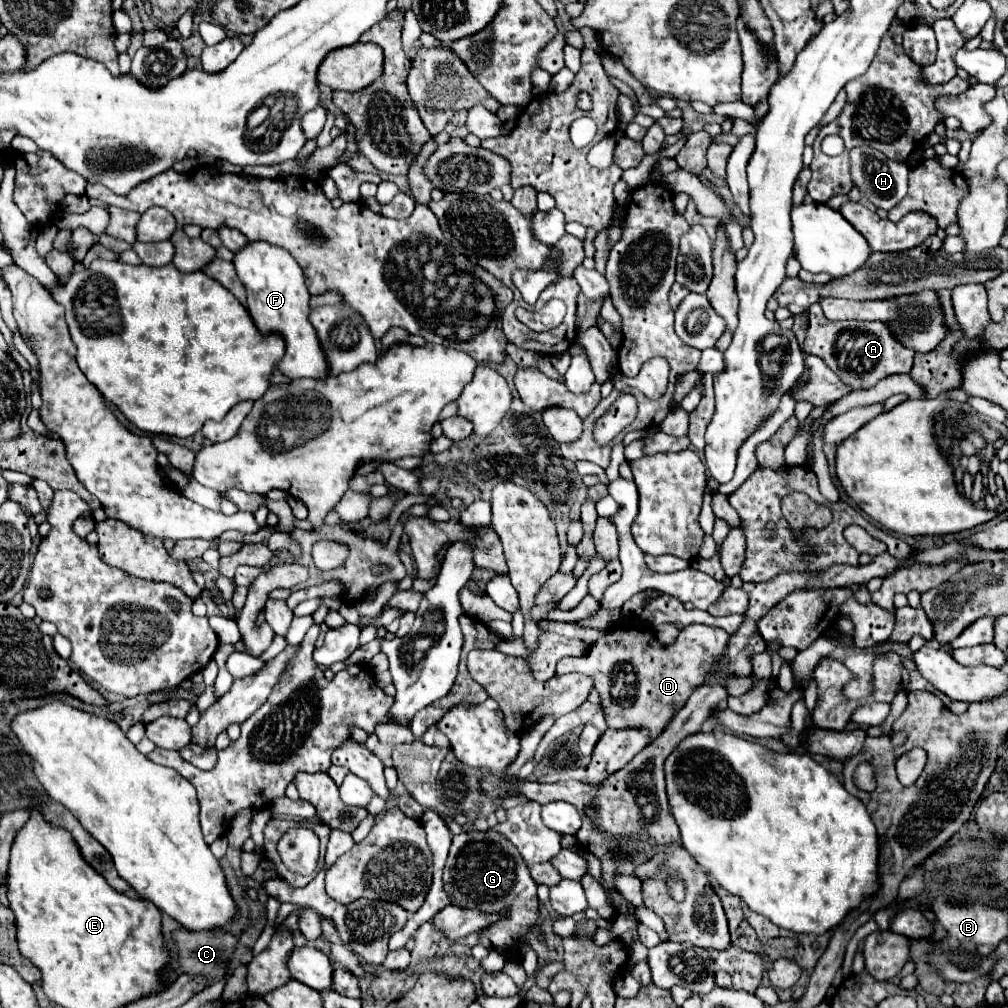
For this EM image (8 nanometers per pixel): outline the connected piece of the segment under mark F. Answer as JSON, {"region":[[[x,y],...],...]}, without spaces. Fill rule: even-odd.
{"region":[[[254,241],[234,255],[234,267],[240,281],[246,285],[248,311],[260,333],[262,335],[276,333],[286,343],[286,353],[276,363],[276,369],[288,379],[300,379],[300,377],[326,379],[330,375],[328,373],[330,367],[324,349],[320,345],[320,339],[316,335],[316,329],[308,319],[310,293],[306,289],[300,265],[290,257],[288,251],[274,247],[270,243]]]}

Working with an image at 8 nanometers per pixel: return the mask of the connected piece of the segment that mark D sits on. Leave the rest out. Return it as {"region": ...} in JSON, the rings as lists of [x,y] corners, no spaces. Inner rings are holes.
{"region":[[[628,619],[628,623],[608,631],[600,637],[588,651],[586,657],[564,657],[556,665],[556,675],[564,673],[584,673],[592,675],[596,689],[602,697],[602,707],[606,713],[606,723],[612,729],[646,729],[650,731],[650,741],[654,741],[670,723],[672,715],[686,705],[692,691],[708,683],[708,673],[724,657],[728,645],[728,633],[724,629],[712,629],[708,625],[688,625],[676,643],[662,647],[650,629],[640,625],[640,619]],[[620,665],[632,665],[636,669],[636,701],[632,705],[620,705],[612,697],[612,677]]]}

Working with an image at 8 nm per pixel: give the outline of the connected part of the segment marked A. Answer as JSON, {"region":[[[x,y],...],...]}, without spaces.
{"region":[[[818,303],[810,309],[810,327],[806,331],[804,353],[824,359],[824,363],[842,379],[852,385],[852,389],[870,389],[880,379],[896,373],[910,373],[914,353],[912,349],[900,345],[886,325],[880,321],[830,321],[824,317]]]}

